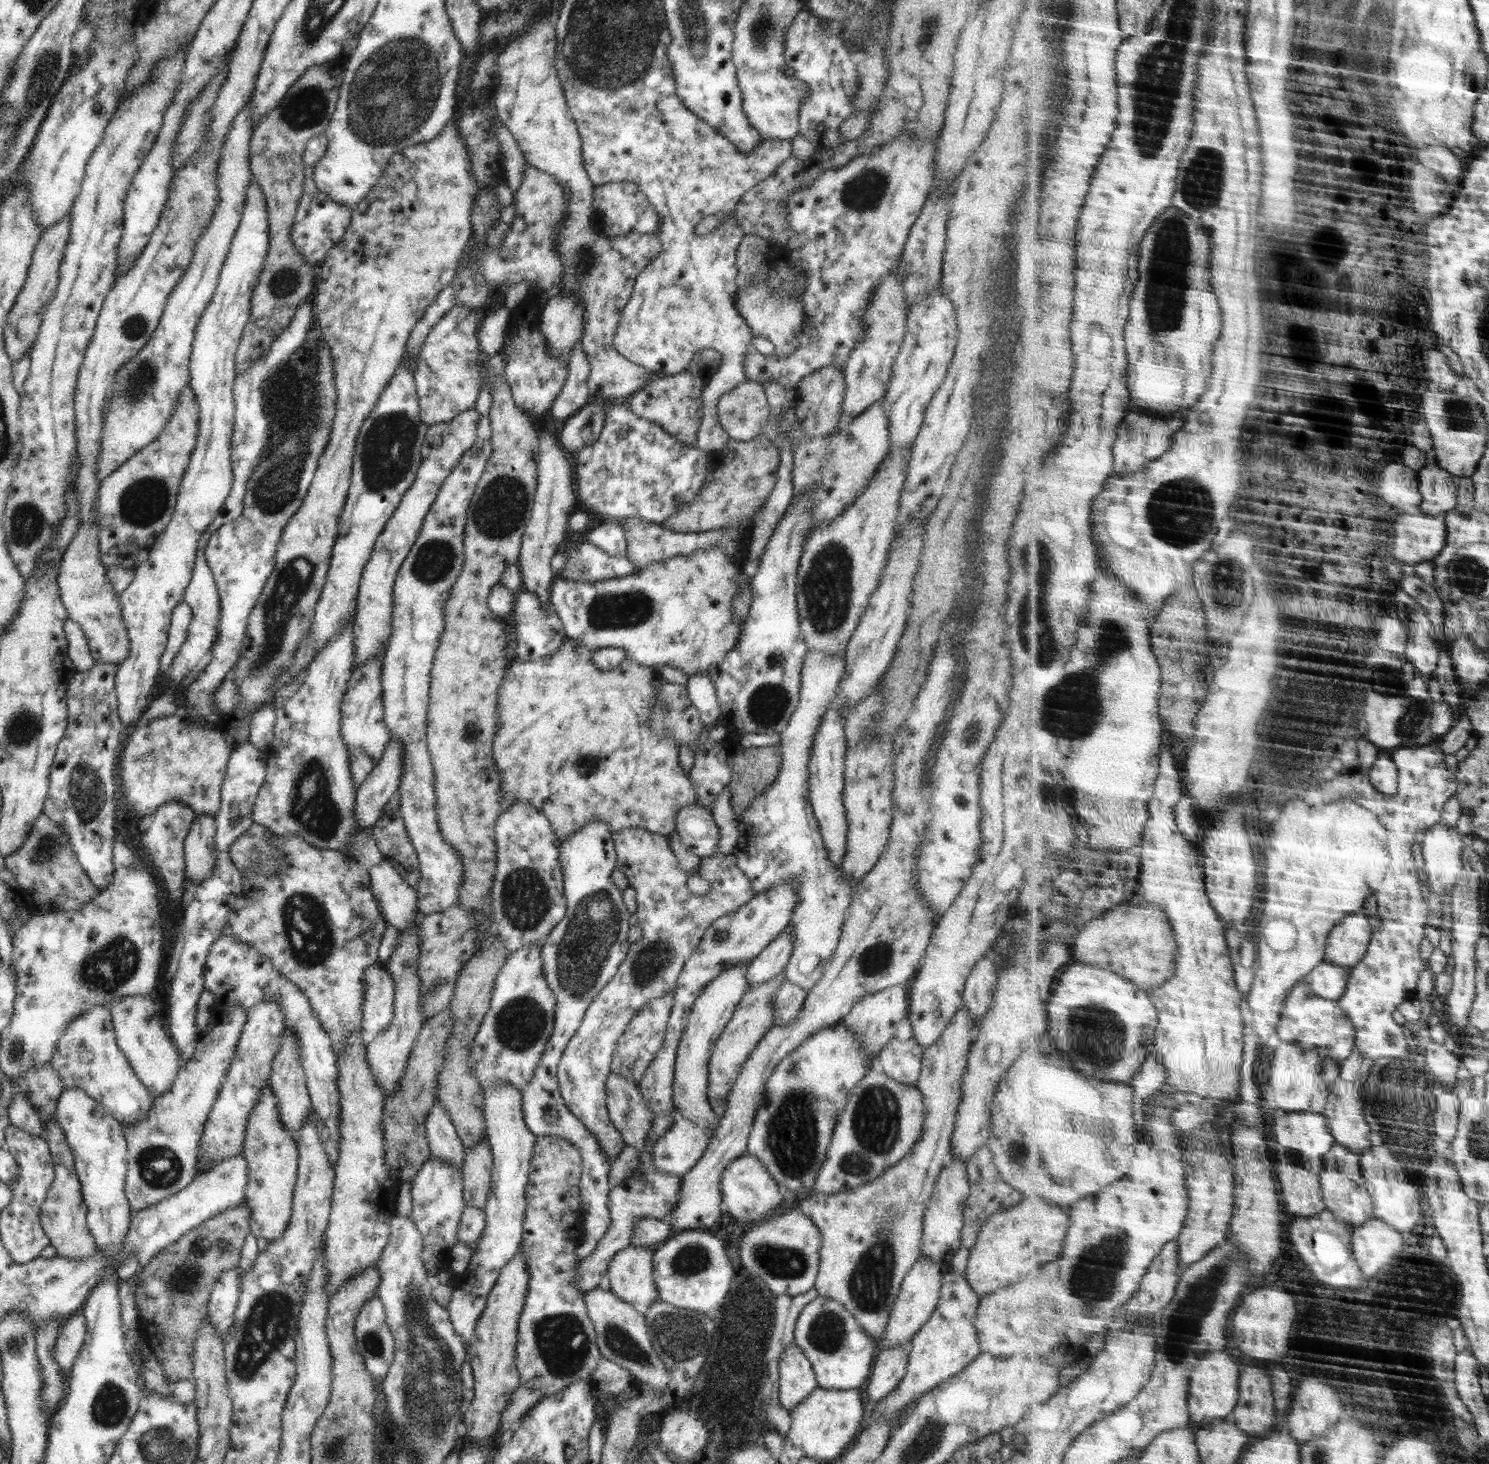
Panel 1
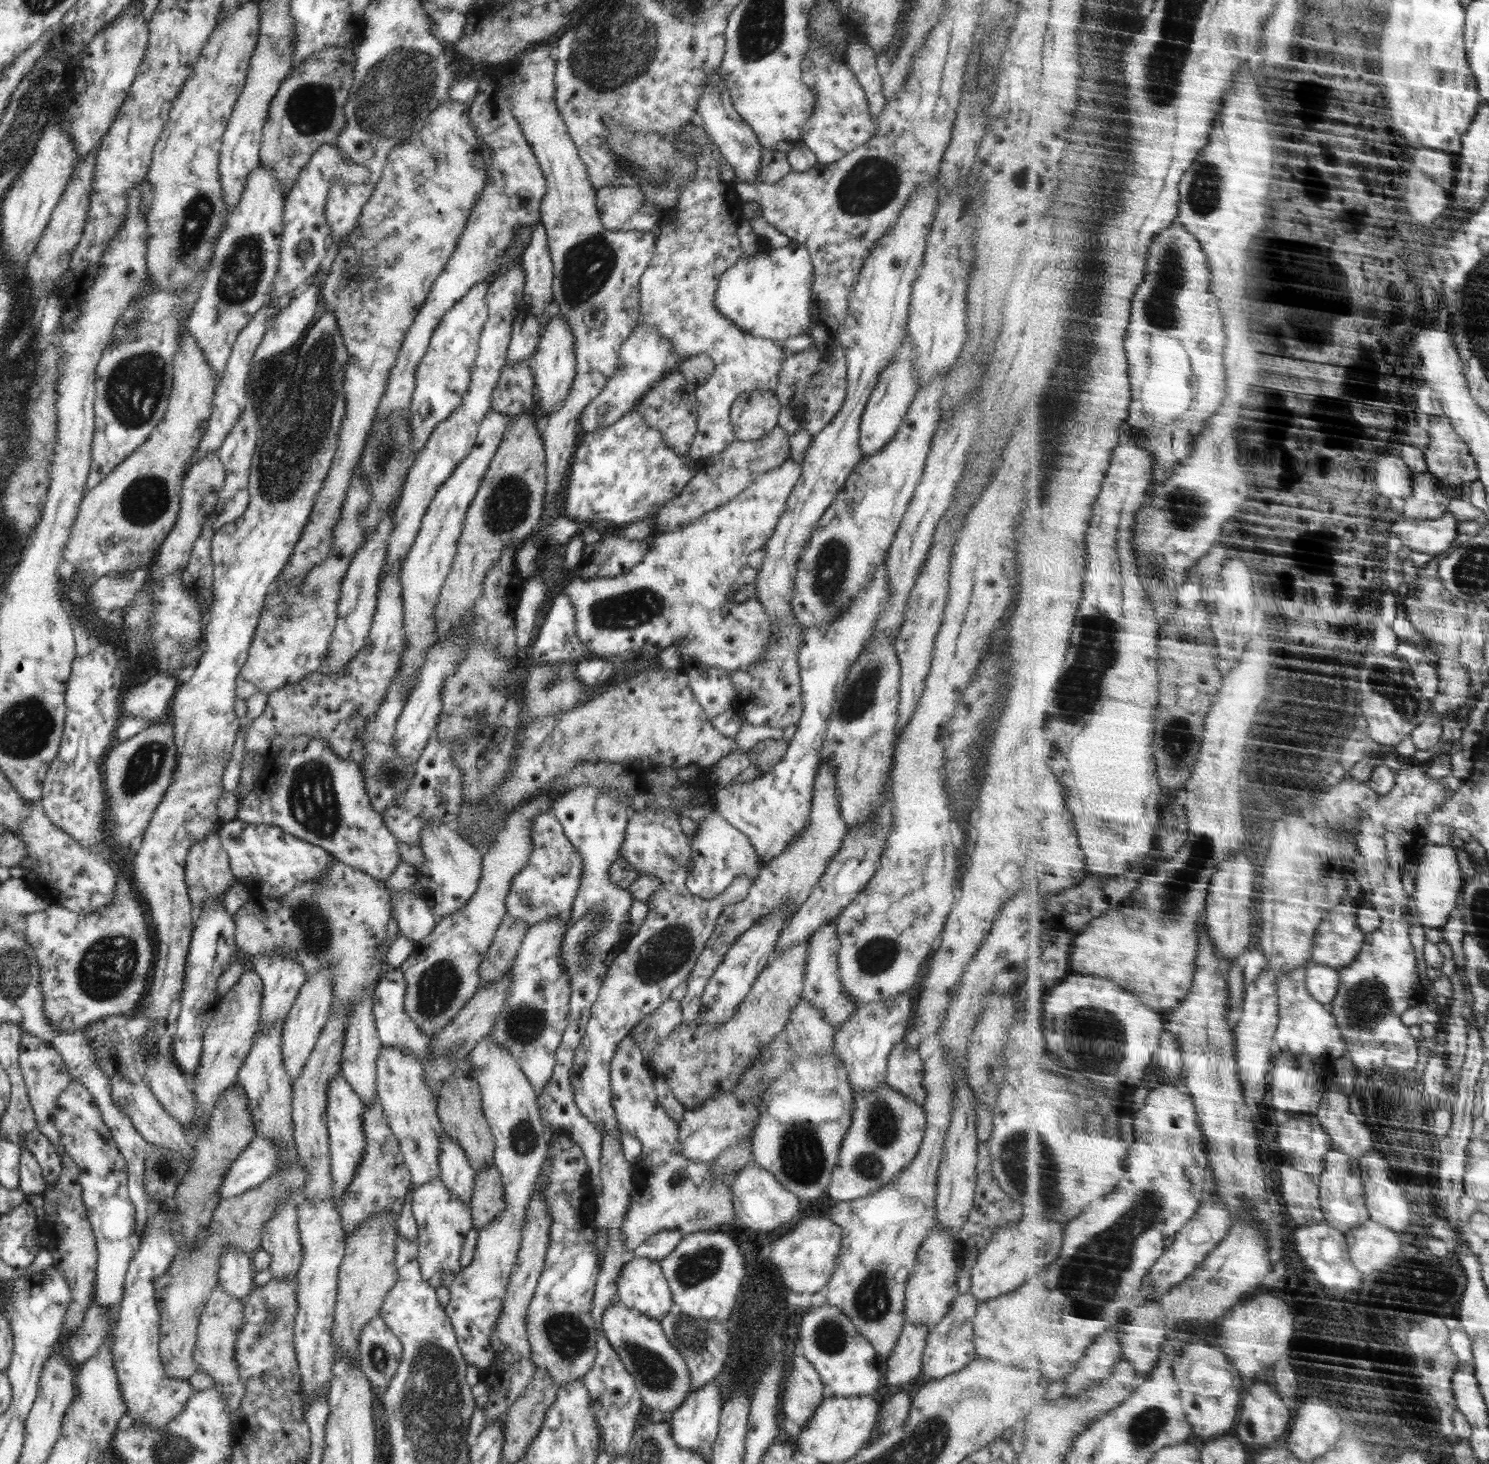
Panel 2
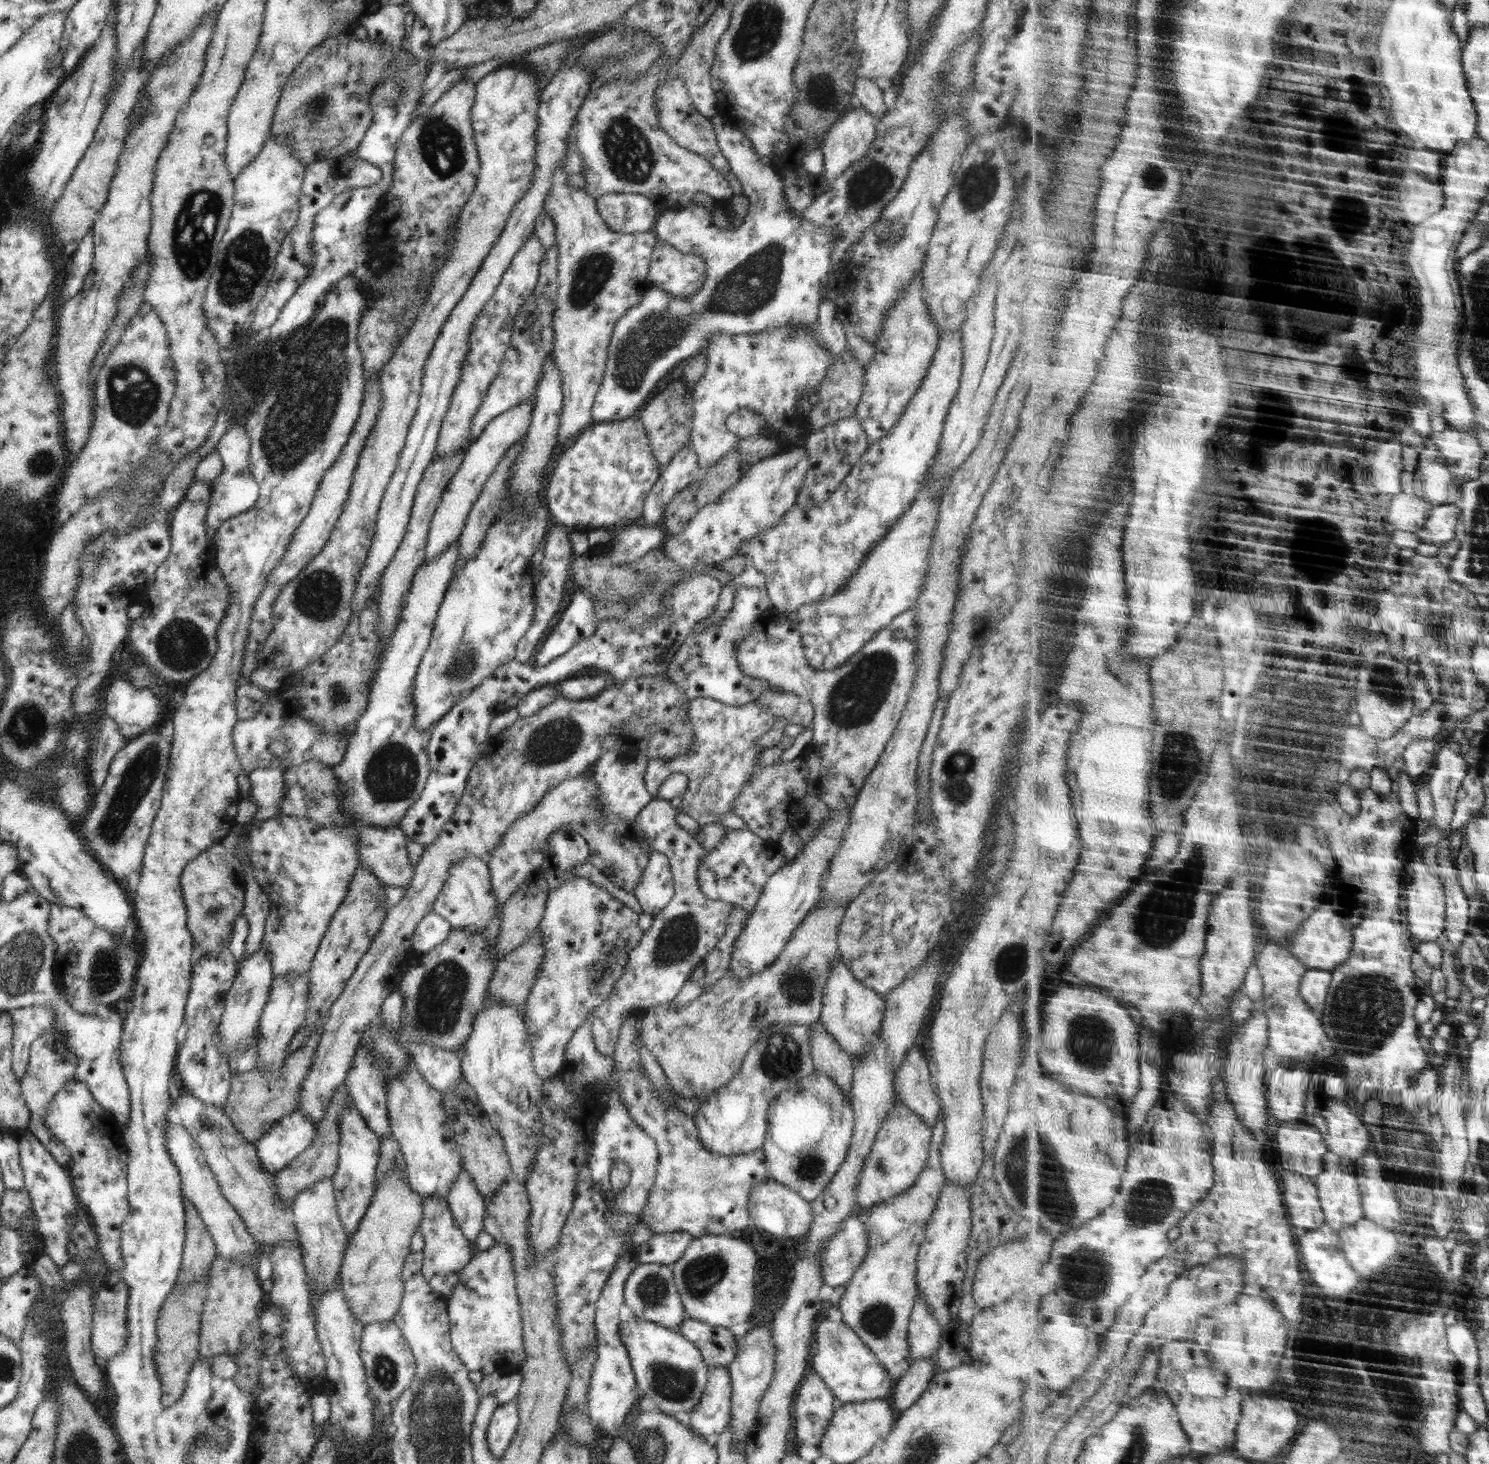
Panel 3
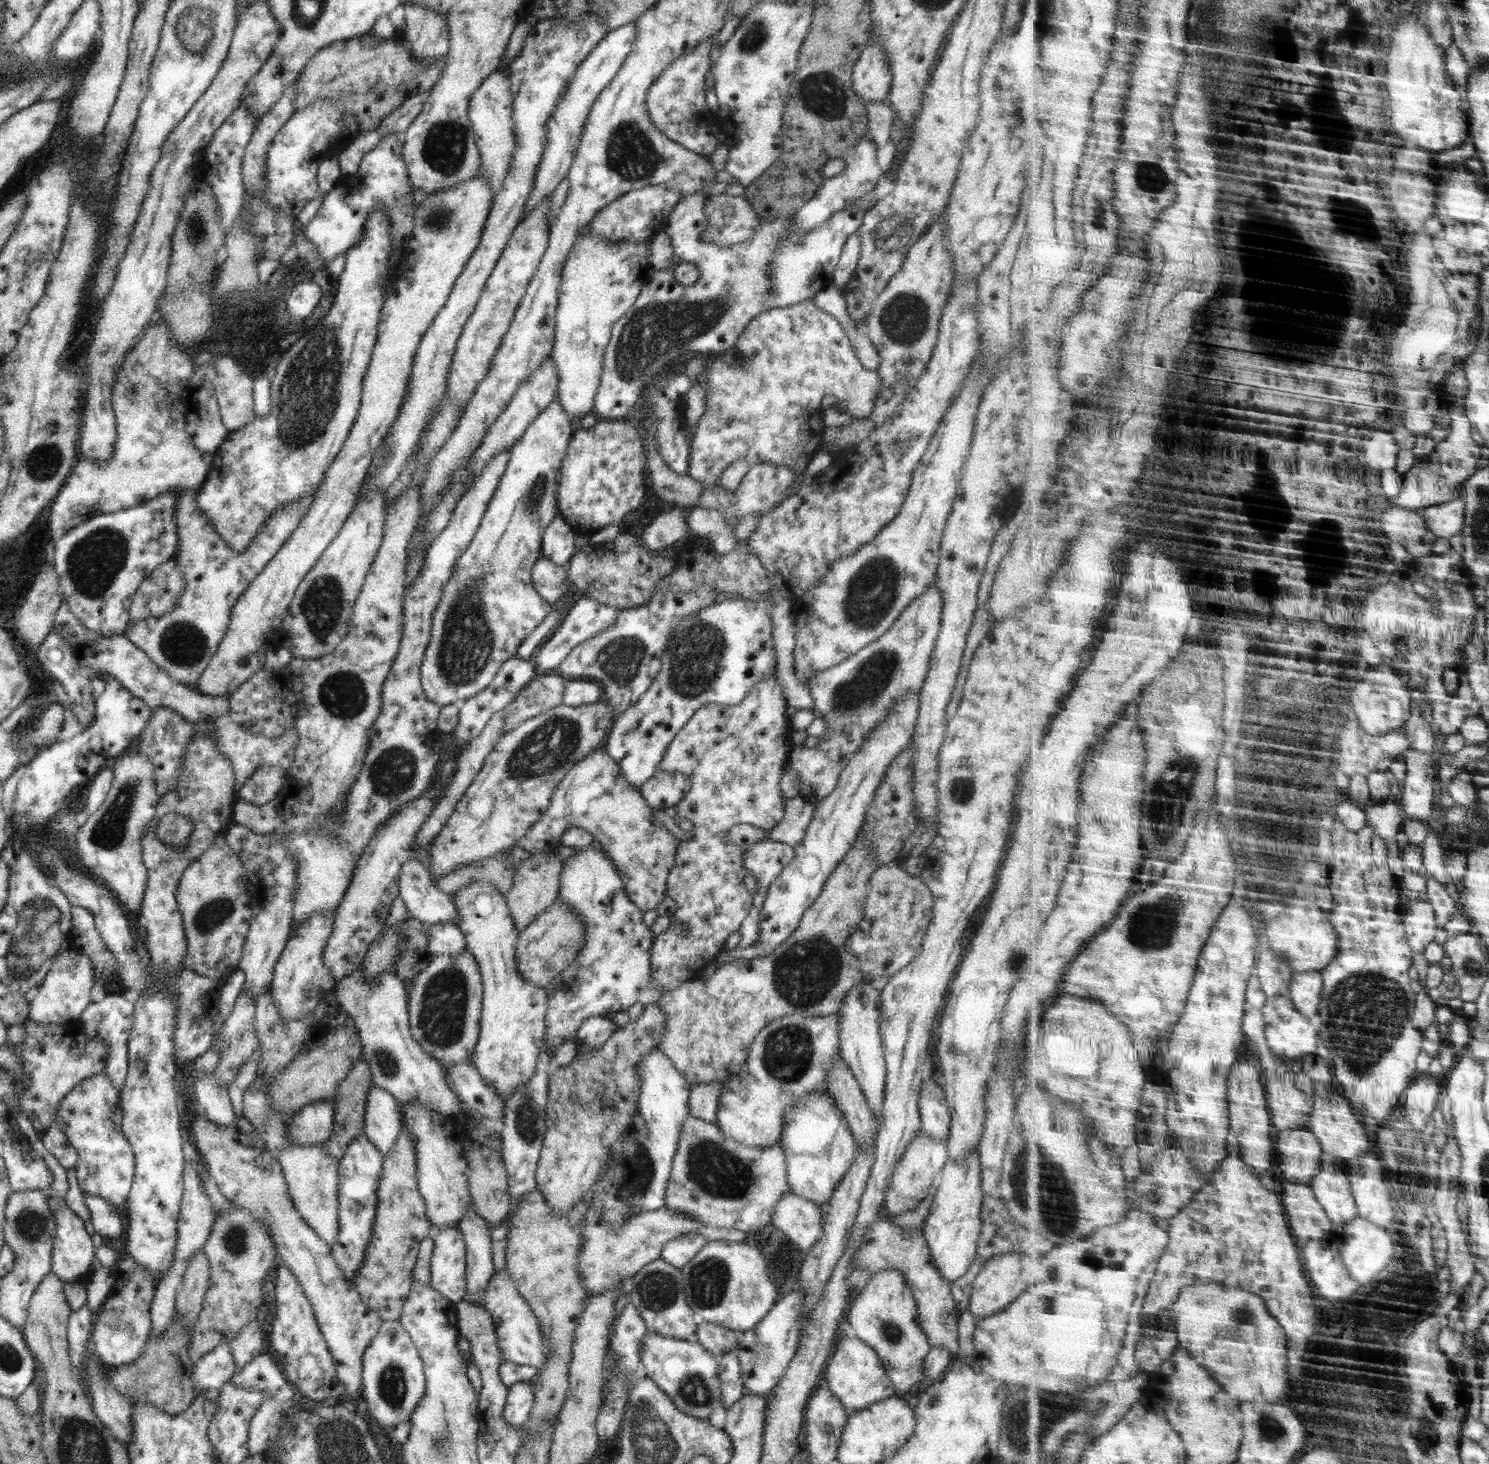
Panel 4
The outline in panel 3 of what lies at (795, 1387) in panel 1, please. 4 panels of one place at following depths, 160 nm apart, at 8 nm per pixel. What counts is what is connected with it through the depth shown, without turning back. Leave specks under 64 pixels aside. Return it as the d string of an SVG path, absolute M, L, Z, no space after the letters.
M808 1370L793 1400L794 1430L802 1444L819 1448L836 1404L838 1401L826 1383L814 1370Z

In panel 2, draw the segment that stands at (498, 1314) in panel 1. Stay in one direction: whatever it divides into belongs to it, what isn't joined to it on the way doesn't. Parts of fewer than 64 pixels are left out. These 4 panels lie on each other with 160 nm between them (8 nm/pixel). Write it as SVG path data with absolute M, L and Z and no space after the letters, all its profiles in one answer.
M550 1155L543 1160L543 1168L539 1173L539 1179L535 1185L535 1192L530 1199L526 1209L526 1219L522 1227L522 1238L519 1246L516 1264L512 1269L512 1274L508 1281L506 1296L503 1300L504 1310L501 1317L498 1317L493 1326L493 1333L490 1335L490 1346L494 1350L494 1366L489 1371L481 1371L480 1380L487 1384L489 1395L487 1404L483 1406L488 1421L502 1417L507 1410L514 1404L517 1398L524 1392L533 1377L536 1367L530 1361L530 1345L527 1335L525 1316L535 1293L542 1269L545 1265L546 1251L550 1242L550 1226L552 1219L548 1212L547 1202L544 1198L545 1182L549 1168L554 1165Z

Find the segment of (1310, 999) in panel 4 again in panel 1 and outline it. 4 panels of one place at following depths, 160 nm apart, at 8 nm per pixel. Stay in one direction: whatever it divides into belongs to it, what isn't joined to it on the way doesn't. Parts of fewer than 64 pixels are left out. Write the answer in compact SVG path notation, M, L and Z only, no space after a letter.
M1324 961L1313 973L1310 973L1305 980L1312 985L1312 988L1321 997L1339 1001L1345 996L1349 985L1350 969Z

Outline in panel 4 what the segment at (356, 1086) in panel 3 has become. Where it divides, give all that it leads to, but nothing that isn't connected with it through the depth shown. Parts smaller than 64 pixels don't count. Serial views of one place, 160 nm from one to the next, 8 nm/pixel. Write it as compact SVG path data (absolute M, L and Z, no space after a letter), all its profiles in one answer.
M374 1084L368 1087L363 1134L382 1157L398 1140L403 1124L401 1118L400 1104L386 1090Z

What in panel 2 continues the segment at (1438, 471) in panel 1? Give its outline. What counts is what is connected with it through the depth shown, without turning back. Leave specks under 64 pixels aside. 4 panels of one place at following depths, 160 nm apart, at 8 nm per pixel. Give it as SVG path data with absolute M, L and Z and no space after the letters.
M1430 472L1417 474L1413 487L1414 494L1412 498L1402 501L1402 516L1411 519L1432 520L1442 518L1442 516L1450 511L1451 500L1446 496L1445 490L1443 489L1443 482L1435 474Z

